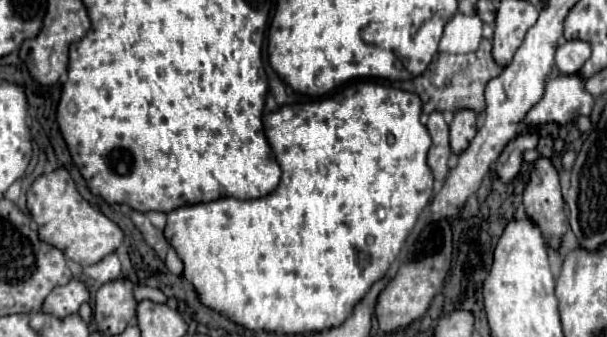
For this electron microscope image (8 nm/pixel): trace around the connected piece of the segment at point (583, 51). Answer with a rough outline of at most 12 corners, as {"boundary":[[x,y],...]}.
{"boundary":[[579,39],[557,47],[555,65],[563,75],[583,67],[591,55]]}

